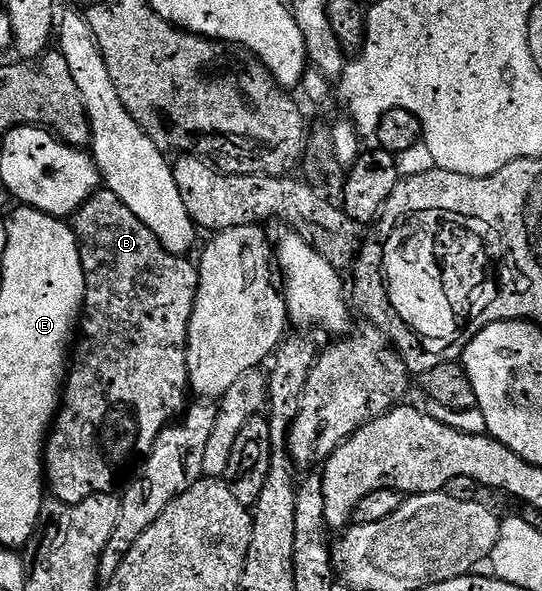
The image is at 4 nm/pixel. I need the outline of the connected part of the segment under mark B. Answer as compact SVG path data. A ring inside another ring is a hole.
M98 188L73 214L73 228L79 244L81 267L85 271L83 312L77 326L77 340L73 345L69 372L61 389L59 411L55 414L54 424L52 424L45 442L45 481L49 486L50 496L54 500L64 501L66 505L81 503L85 499L97 496L98 493L114 494L124 484L128 474L150 453L159 432L166 429L184 412L189 401L187 379L189 319L195 310L195 300L199 290L199 270L196 262L178 253L167 253L165 247L161 247L157 235L153 235L153 231L149 231L149 227L145 227L145 223L141 223L141 219L137 219L137 215L133 215L133 211L129 211L129 207L125 207L125 203L121 203L121 199L117 199L117 195L112 189Z

